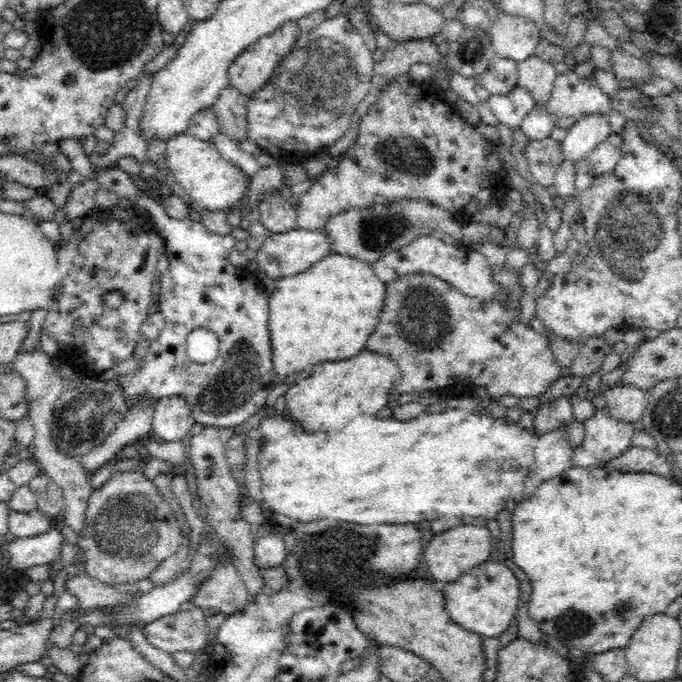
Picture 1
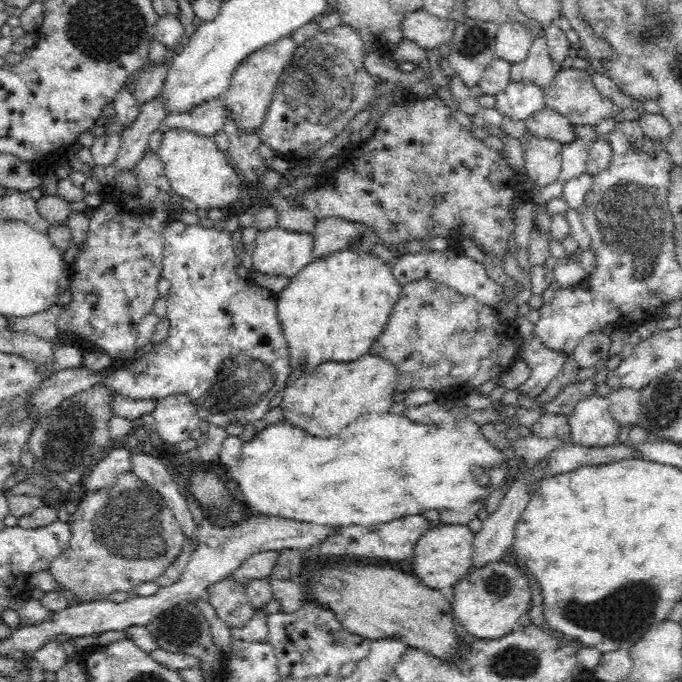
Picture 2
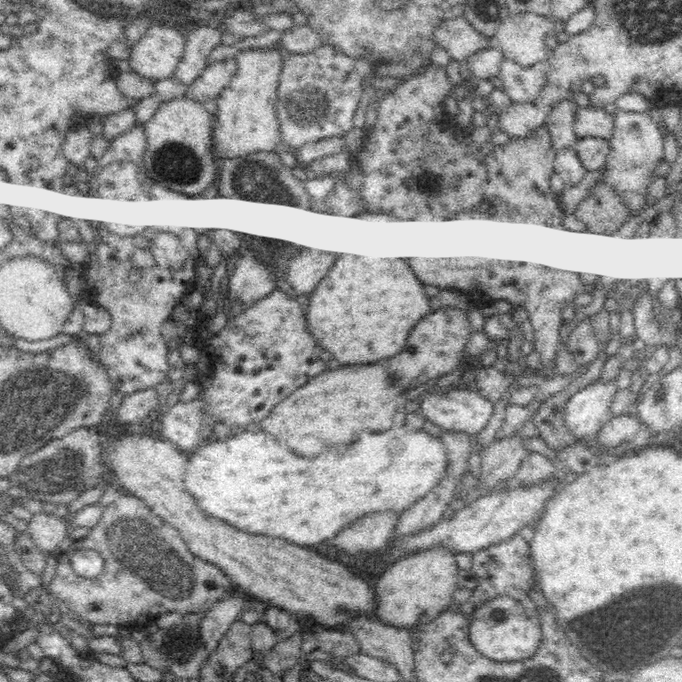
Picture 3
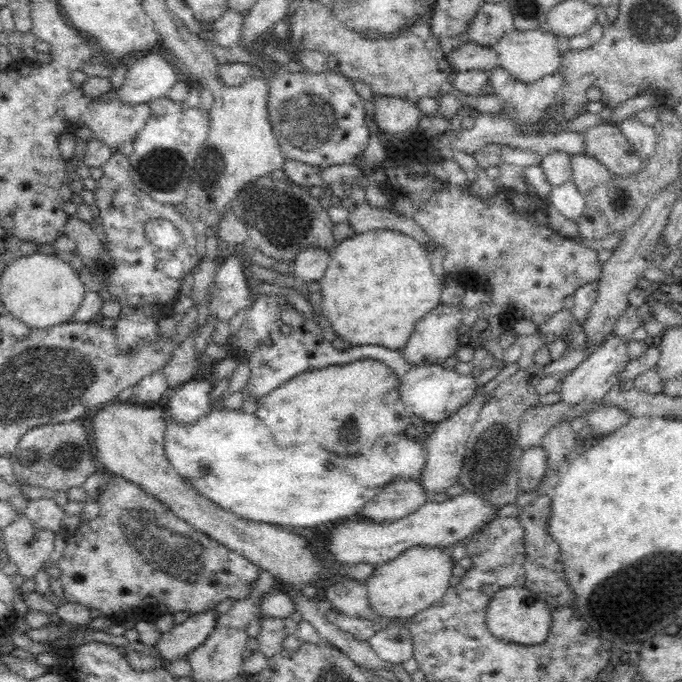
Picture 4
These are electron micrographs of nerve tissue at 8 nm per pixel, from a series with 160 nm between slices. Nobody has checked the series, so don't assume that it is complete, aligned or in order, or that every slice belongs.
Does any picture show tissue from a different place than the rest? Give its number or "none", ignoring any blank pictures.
none

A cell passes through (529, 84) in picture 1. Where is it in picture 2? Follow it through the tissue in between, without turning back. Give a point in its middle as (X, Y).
(538, 69)

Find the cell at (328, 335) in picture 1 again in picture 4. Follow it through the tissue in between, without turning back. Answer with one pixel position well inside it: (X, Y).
(381, 283)

